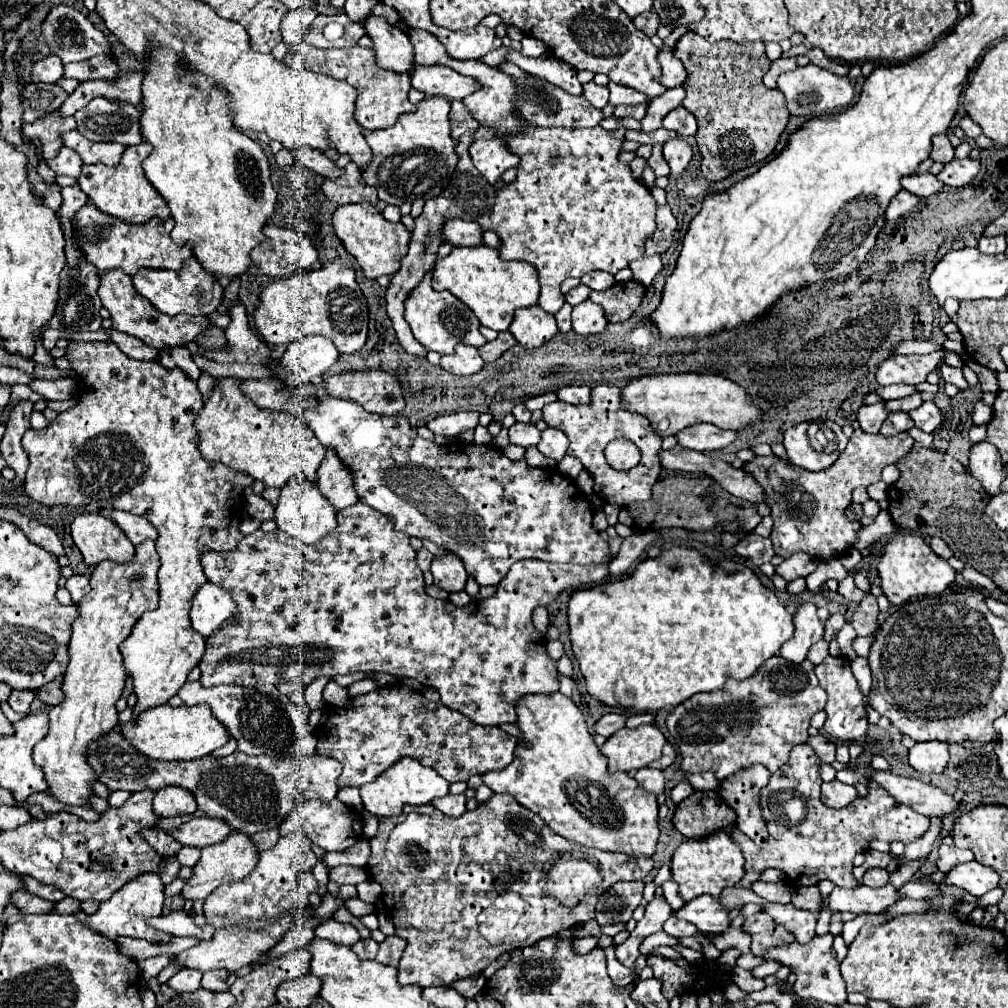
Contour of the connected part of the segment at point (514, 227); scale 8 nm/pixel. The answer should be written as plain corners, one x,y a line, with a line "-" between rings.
529,125
529,129
521,129
521,133
517,133
517,137
509,137
507,147
515,155
519,155
519,159
521,159
519,161
519,167
517,167
517,179
497,191
495,207
491,209
489,215
485,215
485,217
479,219
479,225
483,229
495,231
501,237
501,241
503,241
501,243
501,249
499,249
501,259
507,259
507,261
525,261
525,263
529,263
529,265
533,265
537,269
537,273
539,273
539,285
541,285
539,307
545,309
547,313
557,313
561,309
561,305
565,303
563,293
561,293
561,283
567,277
581,277
581,275
585,275
589,271
607,271
607,273
615,275
617,271
625,269
633,259
643,257
645,239
649,235
653,235
653,231
655,231
655,209
657,209
657,205
655,205
655,201
651,197
651,191
641,181
637,181
631,175
629,165
617,161
617,155
621,151
623,141
625,141
625,129
605,131
599,125
597,127
591,127
591,129
585,129
585,127
583,129
571,129
571,127
533,127
533,125

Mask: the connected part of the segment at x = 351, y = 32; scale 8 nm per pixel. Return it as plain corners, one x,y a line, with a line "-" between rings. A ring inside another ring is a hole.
317,15
315,21
309,25
303,41
317,49
329,47
353,47
365,35
363,25
351,23
347,15

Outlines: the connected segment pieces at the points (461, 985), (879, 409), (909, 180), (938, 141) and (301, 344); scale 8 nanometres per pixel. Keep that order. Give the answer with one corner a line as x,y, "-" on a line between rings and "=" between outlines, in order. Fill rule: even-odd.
473,975
469,979
459,979
457,983
453,983
453,987
463,995
463,997
475,997
483,987
485,987
487,979
483,975
=
879,401
875,405
863,405
857,413
857,421
863,431
867,433
879,433
881,423
889,415
889,409
885,409
885,401
=
921,173
921,175
907,175
901,179
901,185
905,191
917,195
917,197
929,197
935,195
943,189
943,183
931,175
931,173
=
945,133
933,137
933,149
931,149
929,157
933,161
941,161
941,163
949,163
953,159
953,145
949,143
=
303,337
288,345
277,365
277,377
291,387
301,387
321,377
337,361
339,353
327,337

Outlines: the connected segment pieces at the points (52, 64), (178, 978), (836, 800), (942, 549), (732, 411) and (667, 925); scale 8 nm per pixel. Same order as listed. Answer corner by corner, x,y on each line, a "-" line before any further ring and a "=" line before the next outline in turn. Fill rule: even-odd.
55,55
33,63
31,79
35,83
57,83
61,77
63,77
63,63
=
181,969
177,975
169,979
169,987
177,993
183,991
197,991
201,987
201,971
199,969
=
839,781
821,785
821,803
825,803
827,807
833,807
833,809
847,807
855,797
857,797
857,789
853,785
845,785
=
933,537
931,539
931,549
941,557
941,559
949,559
949,557
953,557
953,551
947,547
947,543
943,541
943,539
939,539
939,537
=
669,373
635,377
629,385
621,389
621,401
627,411
647,417
653,429
661,433
661,437
675,435
687,425
695,423
711,423
721,429
739,429
745,425
753,425
761,417
761,411
755,409
755,405
749,401
745,389
723,375
-
663,421
669,421
669,427
665,431
661,431
=
673,914
664,923
663,930
676,938
690,937
699,932
697,927
686,920
678,919

